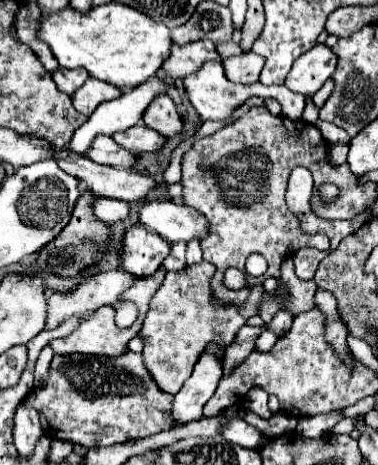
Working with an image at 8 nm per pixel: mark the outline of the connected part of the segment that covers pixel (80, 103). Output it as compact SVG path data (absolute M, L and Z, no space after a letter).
M88 78L86 84L72 94L72 102L74 102L74 108L78 112L90 116L100 102L114 100L120 94L122 92L116 86L110 86L108 82L102 82L102 80L96 80L96 78Z

